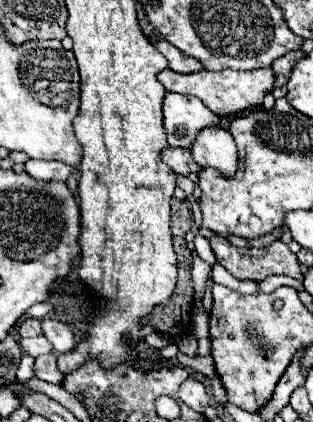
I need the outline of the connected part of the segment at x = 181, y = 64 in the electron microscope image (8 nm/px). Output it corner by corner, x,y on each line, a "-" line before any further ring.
160,40
160,42
156,44
156,48
158,48
158,52
168,60
170,70
174,70
174,72
178,72
178,74
192,74
192,72
202,70
202,64
200,64
196,58
186,56
184,52
180,52
176,46
172,46
172,44
166,42
166,40

